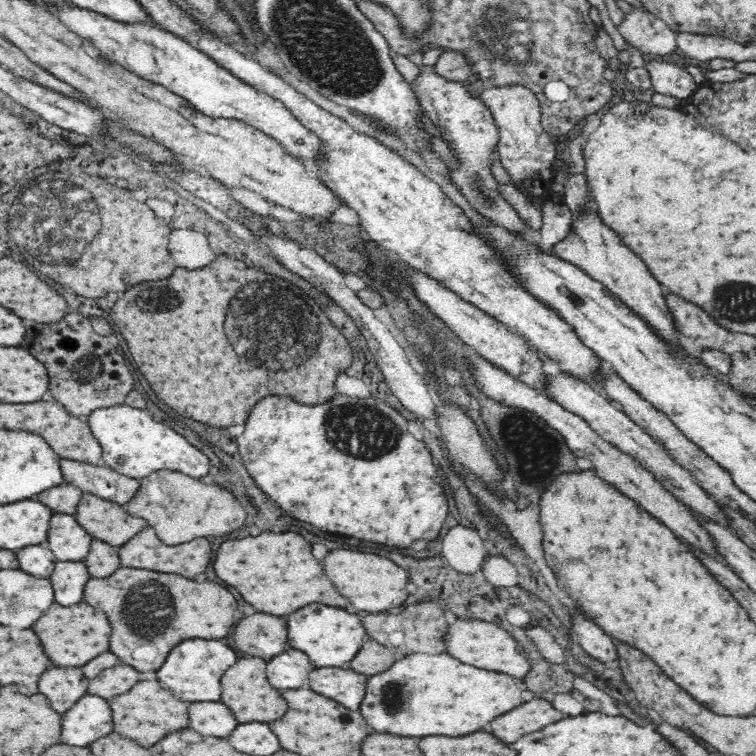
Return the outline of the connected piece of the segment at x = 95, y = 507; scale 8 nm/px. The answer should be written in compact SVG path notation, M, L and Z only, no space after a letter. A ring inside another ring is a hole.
M84 494L78 504L78 522L102 542L112 546L126 544L142 528L148 526L146 520L130 516L120 504L100 500L92 494Z

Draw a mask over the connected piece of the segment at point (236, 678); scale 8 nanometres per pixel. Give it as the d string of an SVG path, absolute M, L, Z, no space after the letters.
M242 658L222 676L222 702L232 708L238 722L272 722L286 714L286 700L266 680L266 660Z

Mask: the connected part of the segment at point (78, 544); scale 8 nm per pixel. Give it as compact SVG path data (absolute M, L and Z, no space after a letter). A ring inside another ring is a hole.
M54 514L48 530L50 550L60 562L84 561L92 546L92 536L70 514Z

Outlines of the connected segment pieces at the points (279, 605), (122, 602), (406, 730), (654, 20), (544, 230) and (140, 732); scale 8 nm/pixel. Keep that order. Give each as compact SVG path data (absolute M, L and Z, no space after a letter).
M264 532L254 538L248 536L242 540L224 542L216 554L214 570L218 578L234 586L258 612L292 614L312 602L330 604L336 608L344 608L348 604L348 600L338 594L334 584L322 572L320 562L310 552L310 544L294 532Z
M119 568L112 576L96 580L90 577L84 600L102 608L112 624L110 650L120 662L140 672L158 670L168 652L186 638L222 638L234 628L236 600L232 592L214 582L194 582L184 576L168 576L140 568Z
M448 653L404 654L397 657L390 670L367 677L366 696L360 704L360 714L376 732L388 732L394 736L428 736L440 732L444 736L466 736L478 732L496 716L520 706L524 688L524 680L462 664Z
M633 6L618 28L624 40L646 57L661 57L676 50L676 32L646 9Z
M554 190L551 199L548 199L541 205L542 226L541 226L541 242L538 248L541 252L555 255L552 248L554 244L562 241L568 236L574 220L572 211L557 191Z
M158 680L138 682L134 688L110 700L112 716L114 716L114 732L124 734L126 738L136 740L144 748L160 742L166 734L188 726L188 704L174 698L174 694L164 688Z

